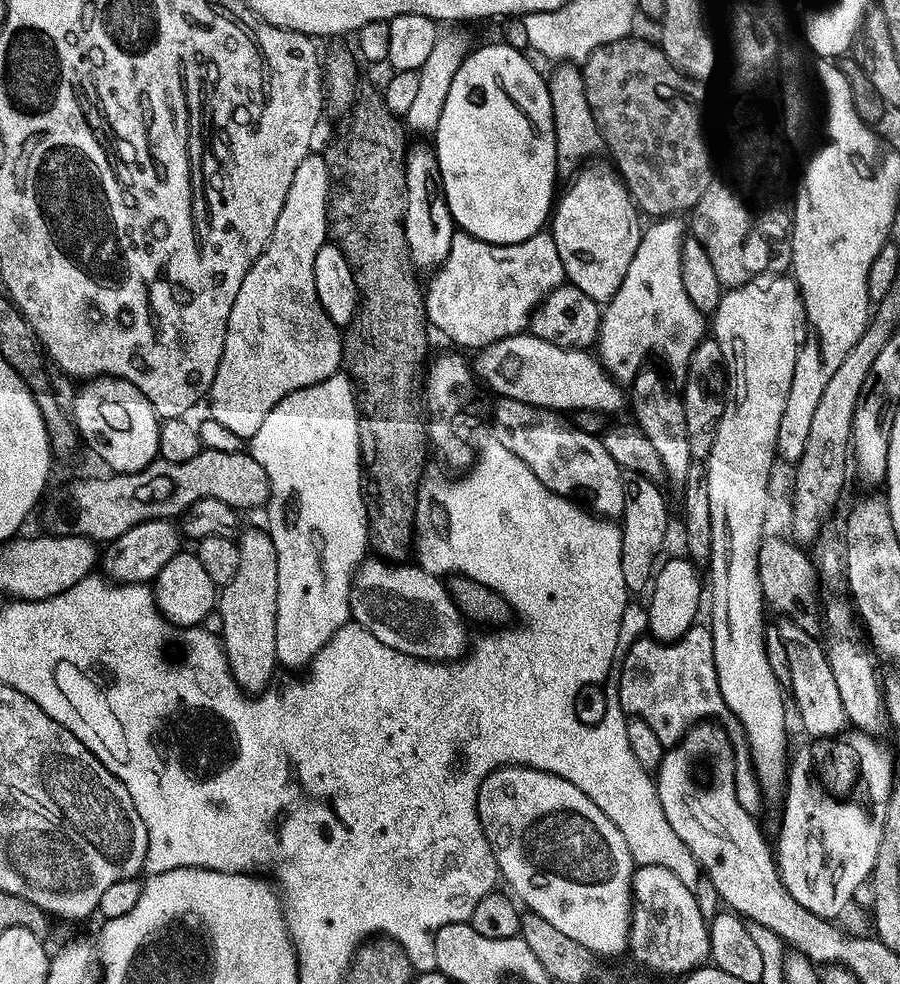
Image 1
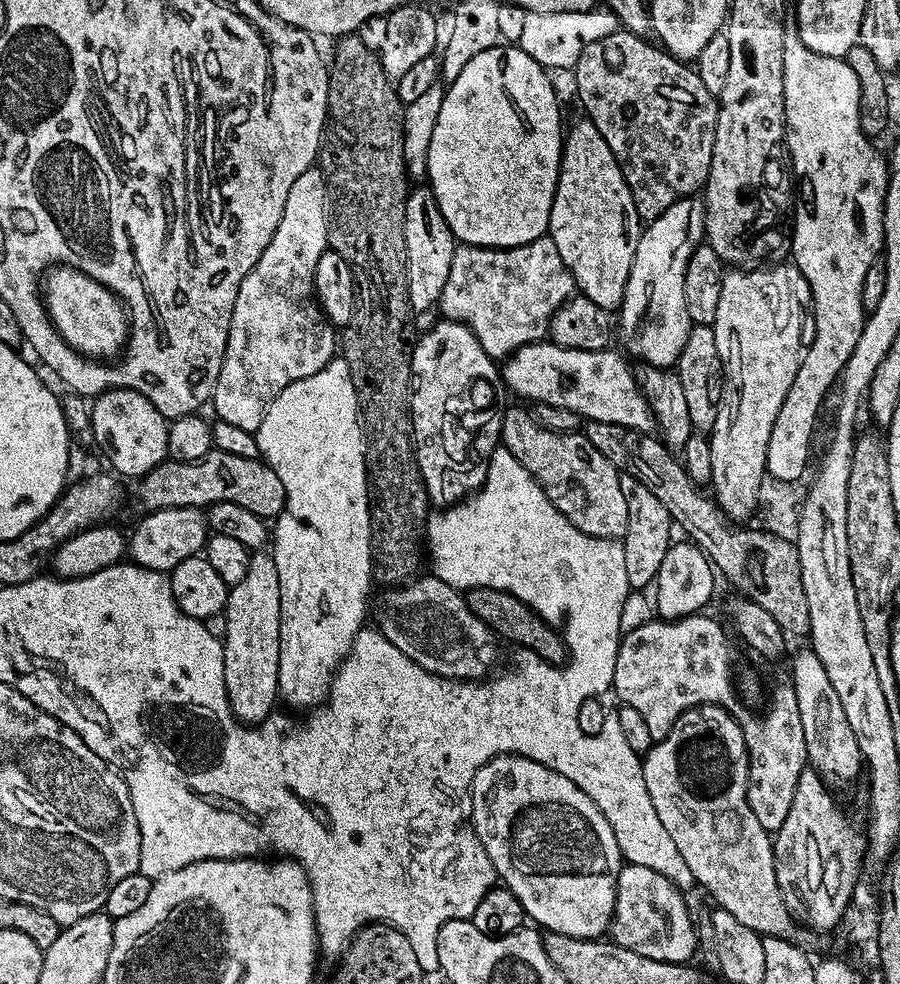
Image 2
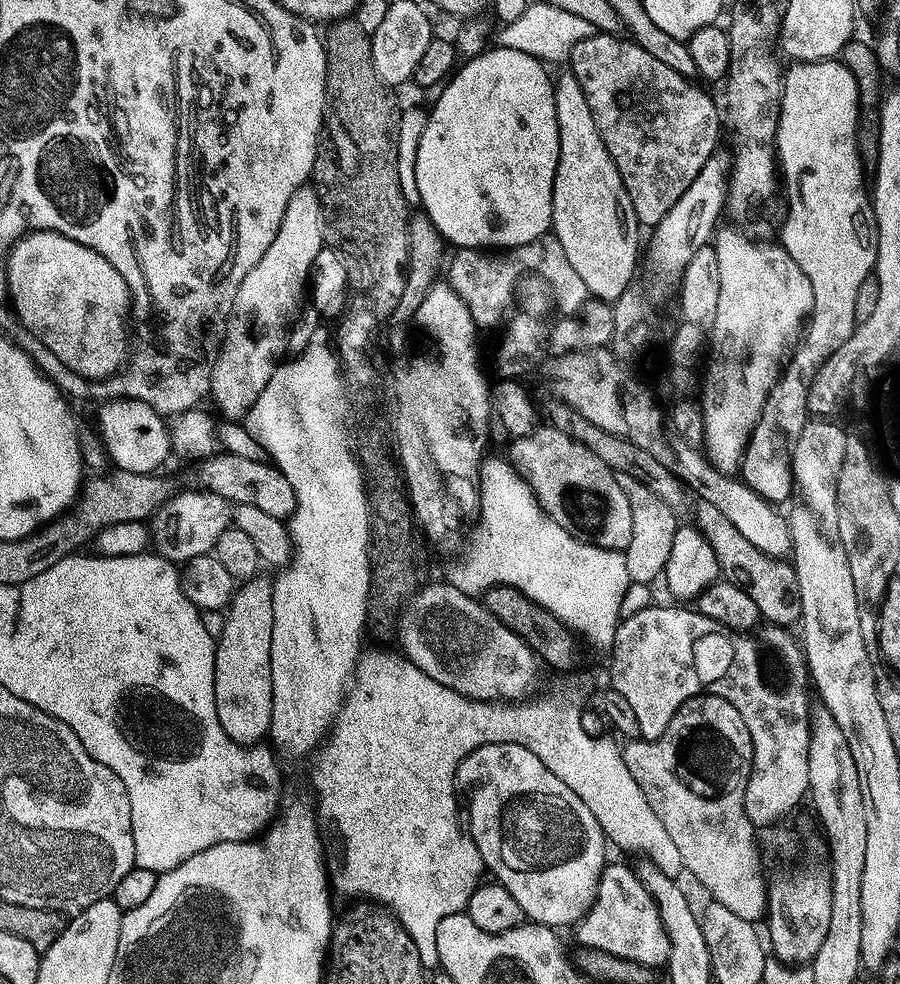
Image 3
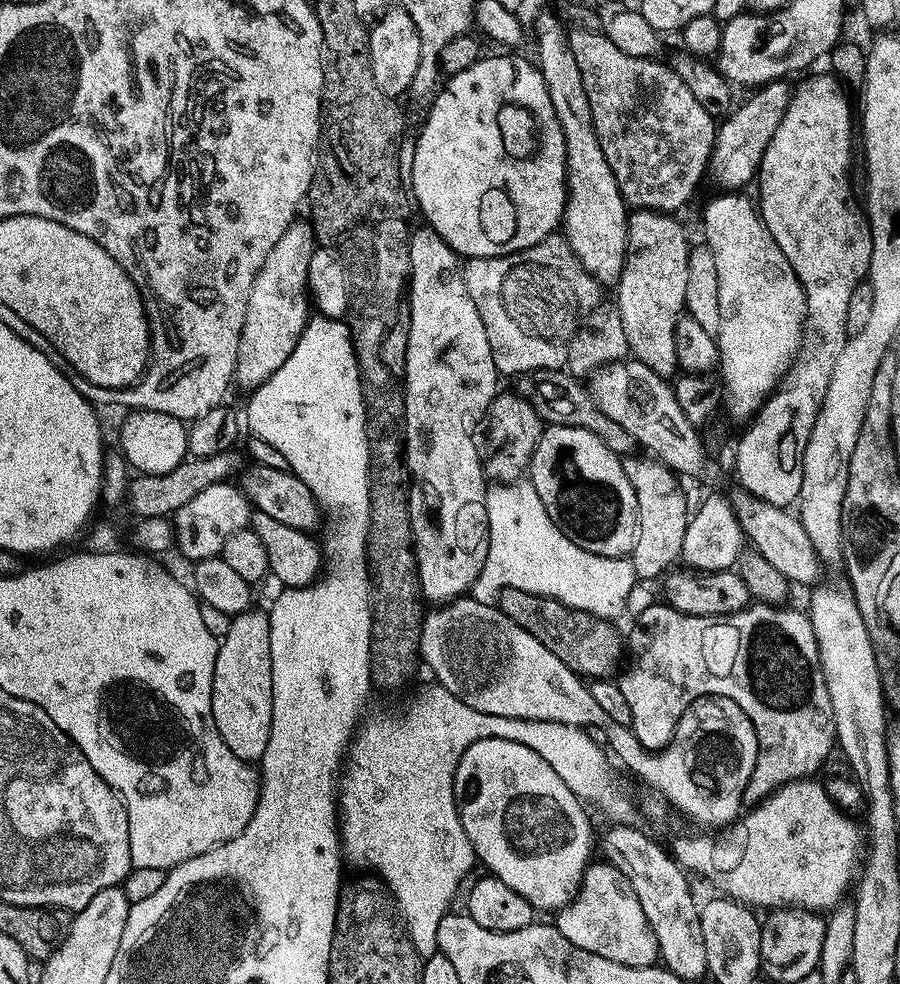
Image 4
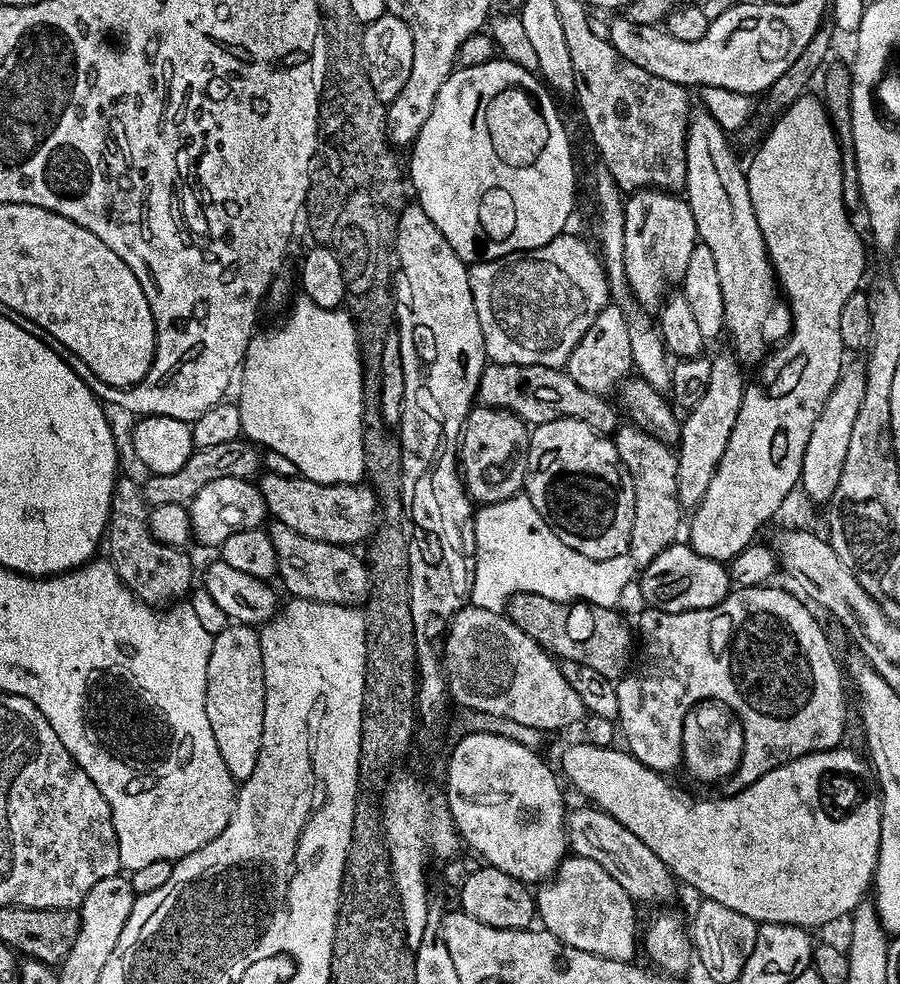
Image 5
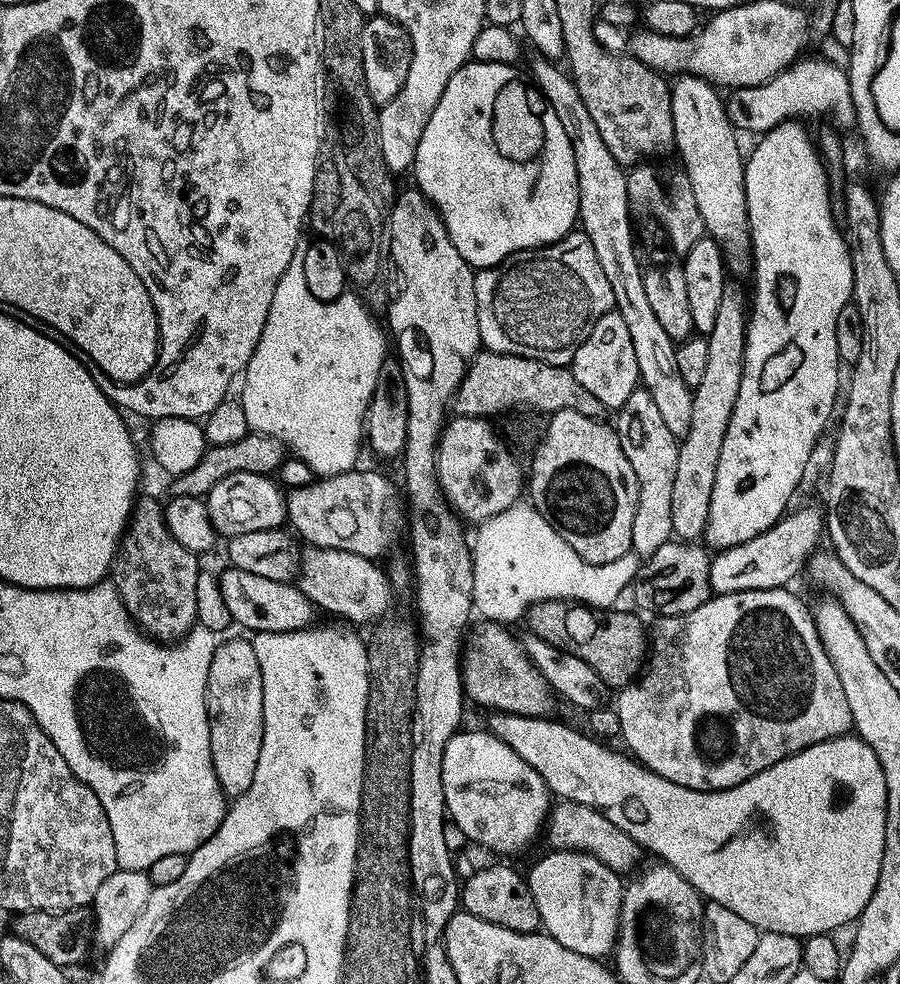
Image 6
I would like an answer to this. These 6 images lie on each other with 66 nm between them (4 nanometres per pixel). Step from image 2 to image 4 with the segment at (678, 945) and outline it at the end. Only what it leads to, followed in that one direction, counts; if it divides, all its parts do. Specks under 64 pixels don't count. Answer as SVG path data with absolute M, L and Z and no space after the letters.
M607 862L589 863L576 889L575 896L555 913L557 930L574 946L590 950L590 954L602 954L610 962L622 962L622 966L651 968L657 963L659 943L646 915L642 912L638 898L632 893L626 878Z

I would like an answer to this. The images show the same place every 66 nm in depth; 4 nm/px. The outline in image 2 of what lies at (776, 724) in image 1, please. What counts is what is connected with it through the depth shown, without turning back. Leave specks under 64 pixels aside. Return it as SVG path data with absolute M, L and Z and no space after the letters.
M795 263L776 264L773 268L760 267L764 266L756 266L751 270L725 271L724 281L722 282L722 294L718 297L718 314L716 315L716 320L712 323L714 342L718 342L718 354L720 355L722 366L724 367L724 388L720 391L718 418L714 422L708 442L710 446L710 466L712 467L712 482L710 488L711 491L716 491L716 493L714 493L714 499L720 511L732 522L740 522L736 520L744 520L752 511L757 511L759 482L766 475L767 444L770 442L771 431L774 430L775 418L777 418L779 410L782 409L783 400L786 398L787 391L790 390L791 383L794 382L795 375L798 374L801 362L802 345L800 346L800 339L804 336L804 328L800 325L800 319L804 316L804 308L806 308L806 310L811 309L814 304L810 286Z

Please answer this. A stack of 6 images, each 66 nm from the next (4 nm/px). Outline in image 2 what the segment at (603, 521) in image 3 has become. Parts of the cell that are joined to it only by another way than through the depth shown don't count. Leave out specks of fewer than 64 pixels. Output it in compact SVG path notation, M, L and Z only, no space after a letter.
M508 408L502 412L498 436L503 447L508 448L510 454L514 454L514 458L518 458L518 462L522 462L524 469L535 478L540 489L546 494L546 498L550 498L552 505L571 524L578 526L578 530L582 530L587 536L597 536L607 540L620 540L624 537L628 507L626 498L622 495L621 473L617 472L607 458L598 454L598 450L594 450L594 446L583 434L579 431L552 432L544 428L531 411L528 413L524 408Z

